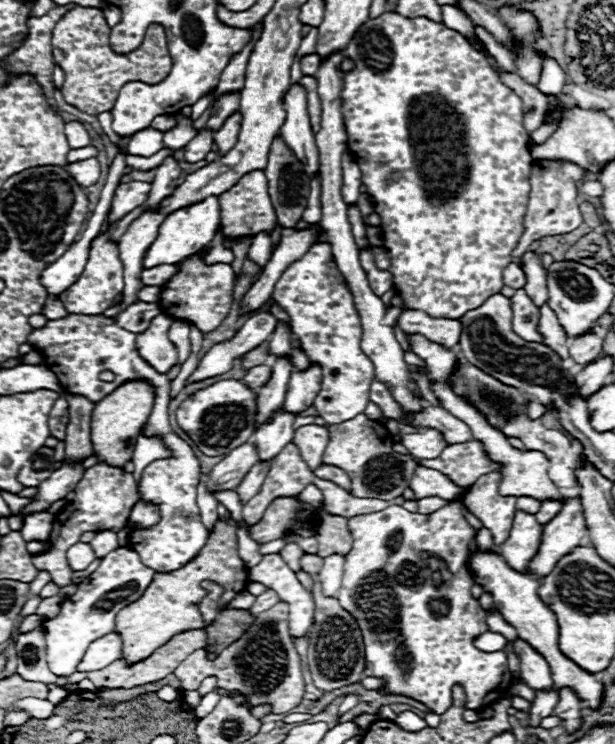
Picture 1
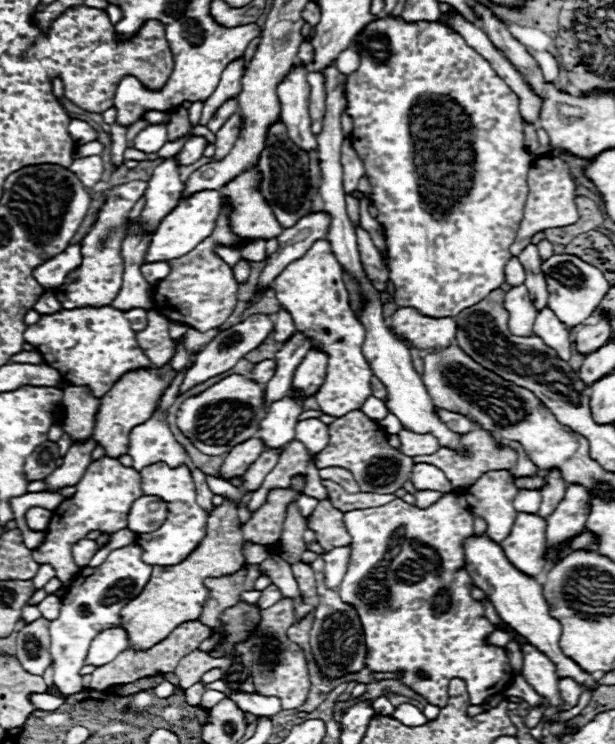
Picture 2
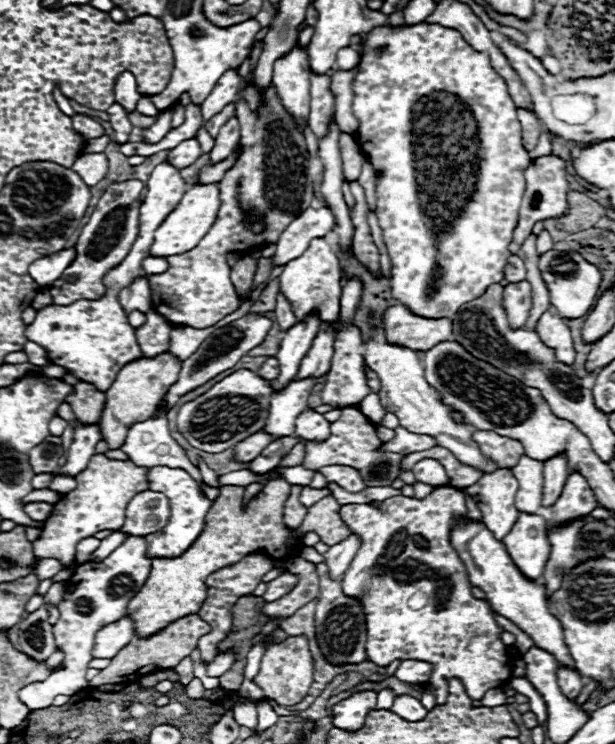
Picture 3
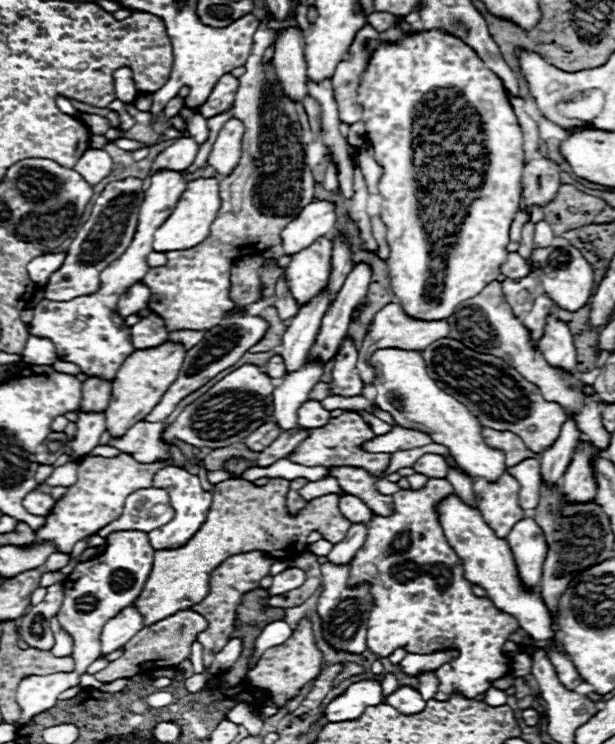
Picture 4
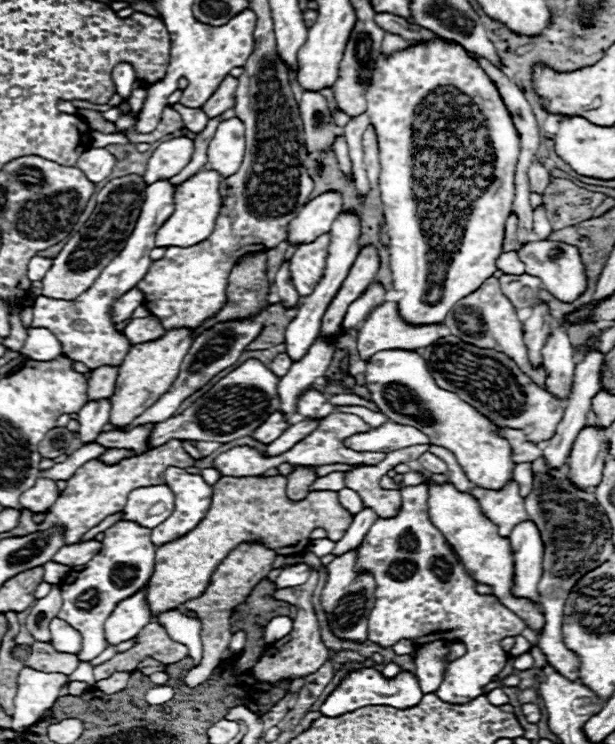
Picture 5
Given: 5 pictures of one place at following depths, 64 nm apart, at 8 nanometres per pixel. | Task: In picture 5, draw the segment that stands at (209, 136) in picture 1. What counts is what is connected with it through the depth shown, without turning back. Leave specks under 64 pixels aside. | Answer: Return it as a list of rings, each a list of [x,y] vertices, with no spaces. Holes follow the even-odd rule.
[[[186,136],[164,140],[152,152],[152,156],[146,164],[146,172],[143,175],[146,184],[152,184],[156,180],[164,180],[164,178],[180,172],[190,162],[192,152],[194,152],[194,142]]]

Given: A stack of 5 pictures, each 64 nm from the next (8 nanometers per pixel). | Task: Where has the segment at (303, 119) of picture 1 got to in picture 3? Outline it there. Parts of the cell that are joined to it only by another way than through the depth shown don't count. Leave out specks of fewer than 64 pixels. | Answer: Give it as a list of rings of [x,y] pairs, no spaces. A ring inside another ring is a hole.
[[[298,44],[274,64],[274,86],[282,104],[296,116],[300,122],[310,114],[310,64],[306,50]]]

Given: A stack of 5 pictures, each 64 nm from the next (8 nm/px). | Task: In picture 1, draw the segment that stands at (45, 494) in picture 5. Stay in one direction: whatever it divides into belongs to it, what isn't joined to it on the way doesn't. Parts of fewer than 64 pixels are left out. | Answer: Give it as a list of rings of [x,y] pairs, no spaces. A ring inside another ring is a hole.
[[[32,512],[24,518],[24,540],[48,540],[54,516],[50,512]]]

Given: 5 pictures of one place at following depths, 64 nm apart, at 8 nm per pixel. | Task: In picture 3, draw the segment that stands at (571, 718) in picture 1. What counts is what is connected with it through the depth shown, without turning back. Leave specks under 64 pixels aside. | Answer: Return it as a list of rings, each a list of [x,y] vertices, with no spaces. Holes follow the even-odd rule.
[[[558,664],[558,684],[560,684],[560,688],[562,688],[562,692],[566,694],[566,696],[570,696],[570,698],[576,698],[578,694],[580,694],[580,690],[582,690],[582,676],[576,672],[576,670],[572,670],[572,668],[566,668],[566,666],[562,666],[562,664]]]

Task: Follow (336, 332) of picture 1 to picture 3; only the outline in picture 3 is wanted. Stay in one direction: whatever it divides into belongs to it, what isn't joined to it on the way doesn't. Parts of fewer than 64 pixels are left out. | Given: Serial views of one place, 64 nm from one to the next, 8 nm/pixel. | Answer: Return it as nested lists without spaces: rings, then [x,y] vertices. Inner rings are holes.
[[[312,240],[310,248],[298,256],[296,260],[290,260],[284,266],[284,272],[280,274],[280,290],[284,296],[290,300],[292,310],[296,314],[296,320],[304,320],[306,314],[312,310],[320,312],[322,322],[332,322],[338,318],[340,310],[340,294],[342,294],[342,284],[340,284],[340,264],[338,264],[338,252],[324,240]],[[348,326],[338,332],[332,366],[322,390],[322,402],[332,406],[340,404],[338,408],[344,408],[344,406],[354,406],[362,402],[364,396],[370,394],[370,388],[366,386],[366,376],[362,370],[362,364],[364,364],[362,346],[364,344],[358,328]]]

